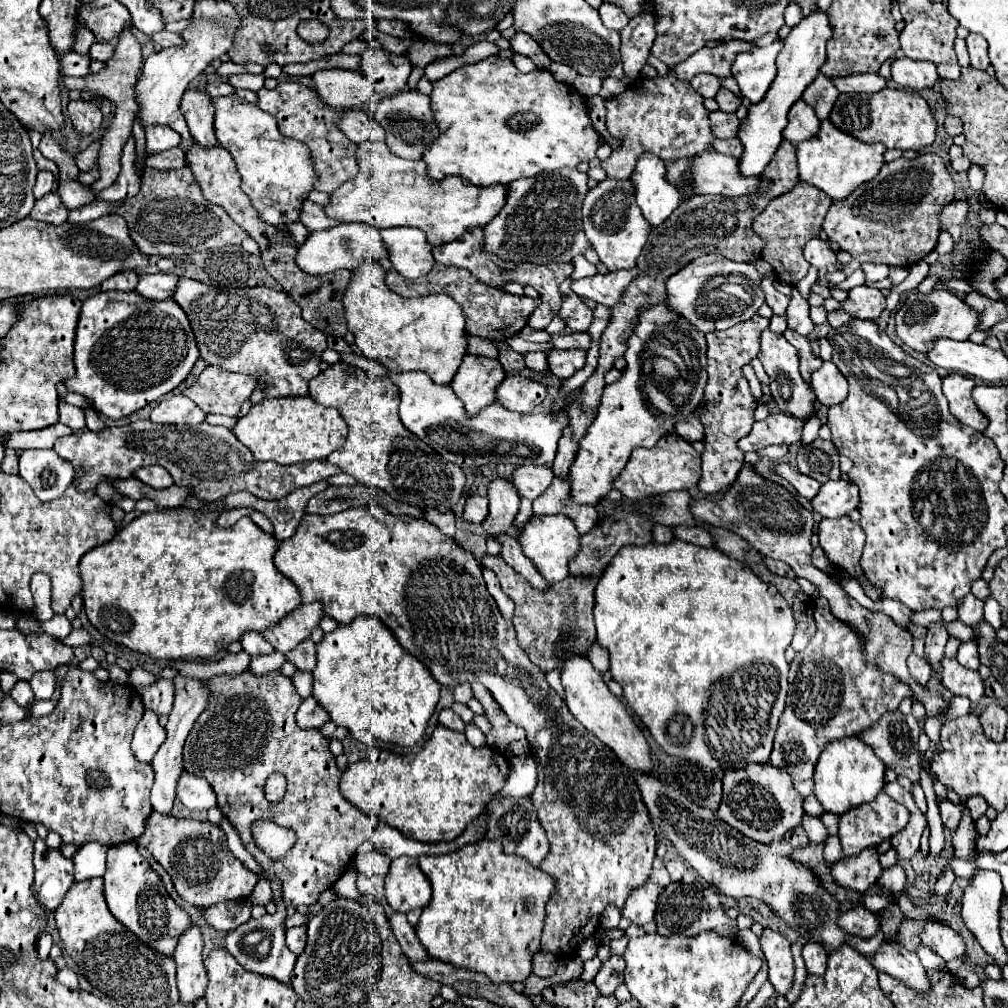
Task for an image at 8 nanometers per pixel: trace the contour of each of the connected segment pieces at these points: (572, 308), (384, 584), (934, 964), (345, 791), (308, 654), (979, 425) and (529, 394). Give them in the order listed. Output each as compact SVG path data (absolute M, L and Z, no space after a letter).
M564 279L559 290L562 293L562 307L558 317L572 329L572 331L586 331L592 323L592 309L570 289L572 279Z
M368 505L328 517L304 515L296 533L280 543L274 563L278 571L298 587L302 603L322 601L326 615L340 625L348 625L360 615L380 617L396 635L398 643L422 661L440 685L456 687L464 681L480 681L508 719L526 729L526 739L538 761L538 785L530 799L550 841L550 851L540 863L540 869L556 883L556 891L546 903L542 951L572 957L576 947L598 931L598 917L606 905L614 903L622 909L630 891L646 883L656 855L656 833L630 769L620 763L598 737L586 733L574 715L570 715L566 703L546 683L544 671L536 667L518 645L512 621L500 615L486 589L478 559L426 519L398 517L380 505Z
M920 945L916 953L918 953L918 957L920 957L920 961L922 961L922 965L924 965L926 969L944 969L944 967L946 967L946 963L944 963L938 955L934 955L934 951L930 951L930 949L924 947L924 945Z
M438 725L424 749L416 755L394 755L388 751L370 749L368 757L348 765L348 769L342 773L340 793L366 815L388 823L390 827L398 829L402 835L410 839L424 843L452 841L458 835L462 835L468 823L472 823L482 813L484 805L494 797L494 793L498 793L504 787L508 779L508 769L508 757L504 757L502 753L492 751L490 747L476 749L466 741L464 733Z
M306 639L294 651L286 653L286 661L294 663L298 671L312 671L316 667L316 645L312 639Z
M948 373L944 377L944 395L950 403L950 413L962 421L964 425L976 429L976 431L984 431L988 425L988 419L978 411L974 399L972 399L972 387L974 387L974 379L968 375L960 375L960 373Z
M518 373L506 375L506 379L496 389L496 399L510 411L532 413L548 395L544 383L522 377Z

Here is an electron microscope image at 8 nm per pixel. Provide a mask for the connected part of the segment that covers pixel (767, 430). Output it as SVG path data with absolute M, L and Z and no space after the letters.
M772 413L764 421L754 423L752 431L738 441L740 451L760 451L768 445L792 445L802 437L802 419L794 419L794 415Z

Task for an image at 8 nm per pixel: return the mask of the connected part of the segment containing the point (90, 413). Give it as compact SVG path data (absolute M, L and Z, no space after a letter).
M84 409L84 413L86 413L88 429L92 429L92 431L102 431L102 429L106 429L106 423L100 419L100 415L96 413L96 409Z

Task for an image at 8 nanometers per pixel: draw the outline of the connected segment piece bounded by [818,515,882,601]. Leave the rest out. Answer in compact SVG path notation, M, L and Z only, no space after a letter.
M848 515L840 519L822 519L820 525L820 547L824 549L826 557L836 565L852 573L860 579L860 585L864 587L866 595L874 601L882 599L882 591L878 587L872 587L860 567L860 555L864 547L864 533L858 531L858 523L850 521Z

